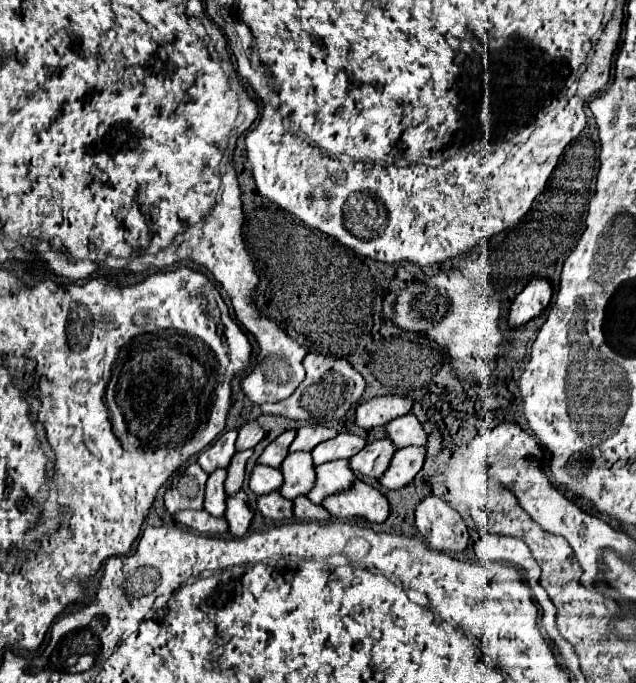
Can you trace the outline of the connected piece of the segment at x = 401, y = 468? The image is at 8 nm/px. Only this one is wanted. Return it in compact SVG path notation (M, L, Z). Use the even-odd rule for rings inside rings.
M408 446L394 452L394 458L388 470L378 480L388 490L400 490L410 484L414 476L422 470L424 464L424 446Z

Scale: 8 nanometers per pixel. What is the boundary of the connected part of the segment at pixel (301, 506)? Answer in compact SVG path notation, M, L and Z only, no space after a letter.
M298 496L292 500L294 502L294 516L298 520L330 520L328 510L324 510L322 506L312 504L306 496Z

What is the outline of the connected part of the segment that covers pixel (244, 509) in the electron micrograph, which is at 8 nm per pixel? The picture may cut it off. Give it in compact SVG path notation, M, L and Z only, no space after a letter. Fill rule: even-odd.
M242 490L226 498L224 520L226 520L228 532L232 532L232 536L244 536L248 532L250 522L252 522L252 510L250 510L246 494Z

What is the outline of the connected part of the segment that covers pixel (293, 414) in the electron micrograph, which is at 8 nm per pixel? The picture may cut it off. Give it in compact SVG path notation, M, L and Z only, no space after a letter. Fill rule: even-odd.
M308 352L302 364L306 368L304 382L286 400L276 404L262 404L262 414L280 414L284 418L302 420L306 424L326 424L330 420L344 418L344 414L358 402L364 392L366 382L360 372L356 372L352 364L344 358L334 358L316 352Z

